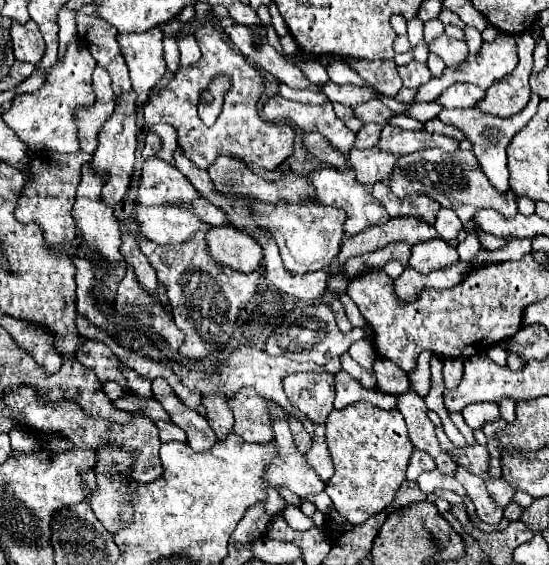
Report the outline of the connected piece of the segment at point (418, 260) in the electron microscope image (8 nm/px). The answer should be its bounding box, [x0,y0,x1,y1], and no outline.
[410,237,460,273]

